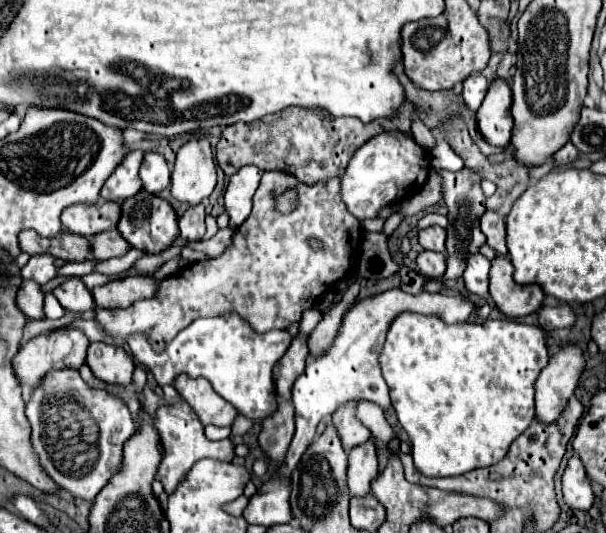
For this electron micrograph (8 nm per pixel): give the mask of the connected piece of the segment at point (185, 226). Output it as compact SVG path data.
M194 205L190 207L182 217L180 217L180 237L188 243L196 243L204 237L206 225L204 225L204 205Z

